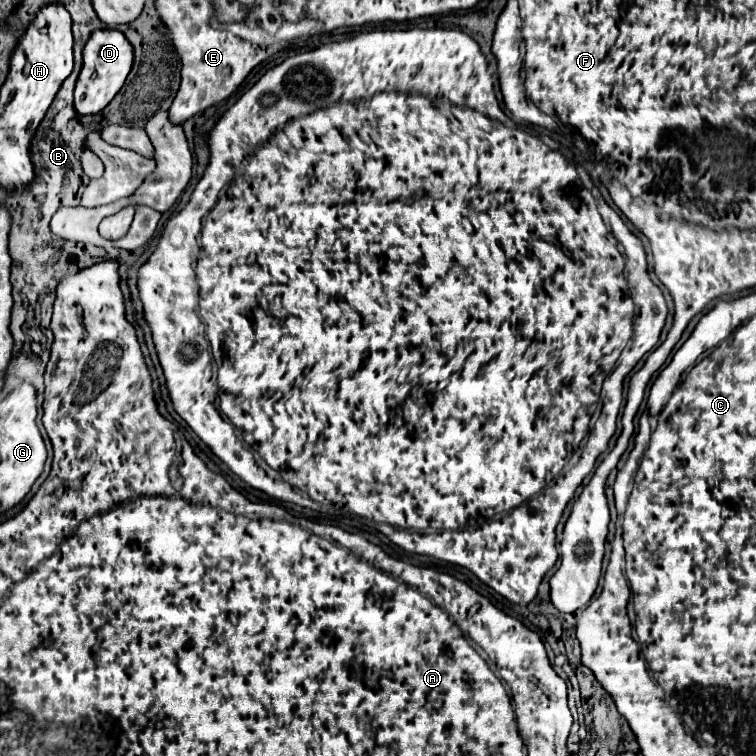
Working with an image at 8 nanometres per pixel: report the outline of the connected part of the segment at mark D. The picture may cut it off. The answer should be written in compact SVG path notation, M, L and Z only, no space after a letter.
M96 30L84 44L84 64L74 86L74 110L82 116L98 114L122 88L130 68L132 68L132 46L126 36L118 30Z

